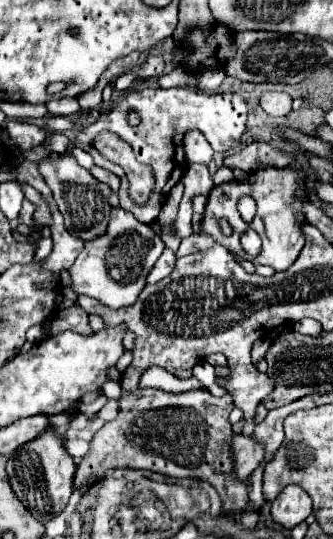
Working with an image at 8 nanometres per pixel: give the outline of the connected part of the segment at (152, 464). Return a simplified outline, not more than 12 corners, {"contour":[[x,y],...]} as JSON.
{"contour":[[122,392],[76,468],[112,468],[210,482],[236,514],[232,396]]}

